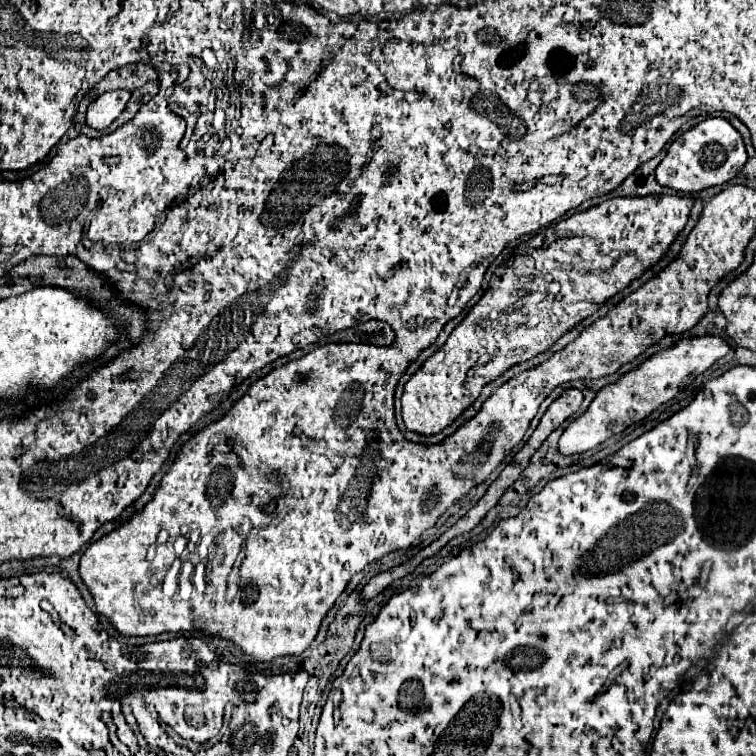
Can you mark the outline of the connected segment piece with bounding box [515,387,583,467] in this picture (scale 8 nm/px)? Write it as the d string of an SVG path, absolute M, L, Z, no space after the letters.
M573 387L565 389L565 391L561 393L561 397L555 399L555 401L549 405L549 409L547 409L545 415L541 417L541 421L539 421L535 433L529 437L529 441L523 445L523 449L515 455L515 461L517 461L521 467L525 467L525 465L529 463L531 455L539 449L539 445L541 445L565 419L569 419L569 417L579 409L581 401L583 401L583 393L581 393L579 389L573 389Z

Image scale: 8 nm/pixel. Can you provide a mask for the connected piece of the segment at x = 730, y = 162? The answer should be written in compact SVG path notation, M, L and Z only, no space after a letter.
M723 117L705 119L693 129L679 135L667 149L665 159L655 169L657 183L681 193L697 193L701 189L731 181L747 161L741 133Z

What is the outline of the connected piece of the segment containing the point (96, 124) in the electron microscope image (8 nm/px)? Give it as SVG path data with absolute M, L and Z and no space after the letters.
M125 89L107 91L107 93L99 95L87 107L87 125L93 129L105 129L107 125L111 125L121 115L129 97L131 97L131 93Z

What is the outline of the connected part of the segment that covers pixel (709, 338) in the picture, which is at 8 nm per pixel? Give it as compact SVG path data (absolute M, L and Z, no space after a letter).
M701 335L691 339L679 339L675 345L661 349L659 353L651 355L643 363L639 363L635 369L621 375L619 381L605 385L595 399L591 401L589 409L575 419L565 433L559 439L559 451L563 455L575 455L589 451L603 443L613 433L621 433L627 429L631 419L643 419L649 413L653 413L659 405L667 403L669 399L677 397L677 393L691 385L691 381L707 371L717 359L725 357L729 353L731 345L717 335Z

